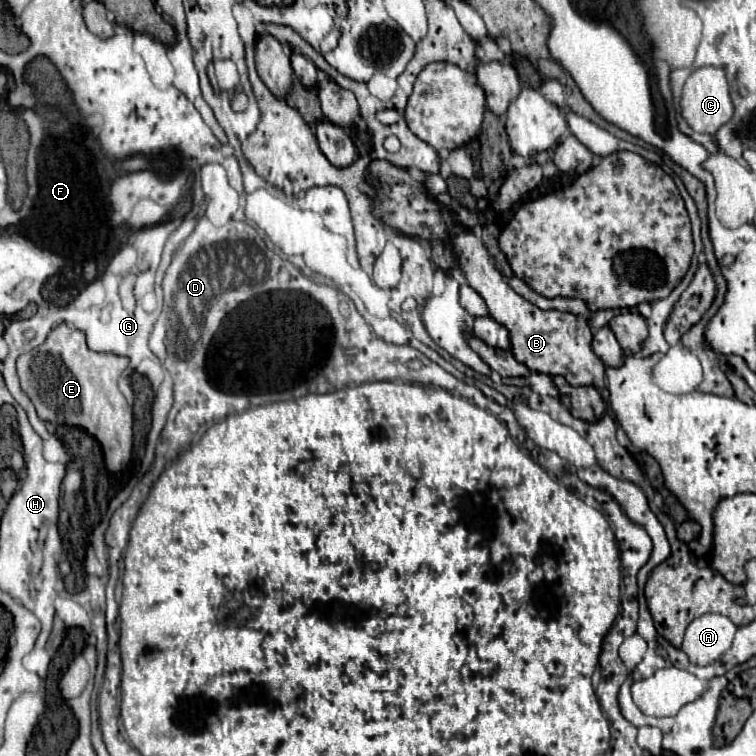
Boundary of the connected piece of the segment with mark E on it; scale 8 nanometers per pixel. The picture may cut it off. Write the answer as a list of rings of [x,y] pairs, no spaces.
[[[65,323],[57,325],[43,345],[21,357],[29,361],[31,389],[27,395],[37,415],[43,421],[83,427],[101,443],[109,473],[123,471],[131,459],[133,413],[117,387],[117,379],[129,365],[127,357],[91,351],[85,343],[85,333]]]

